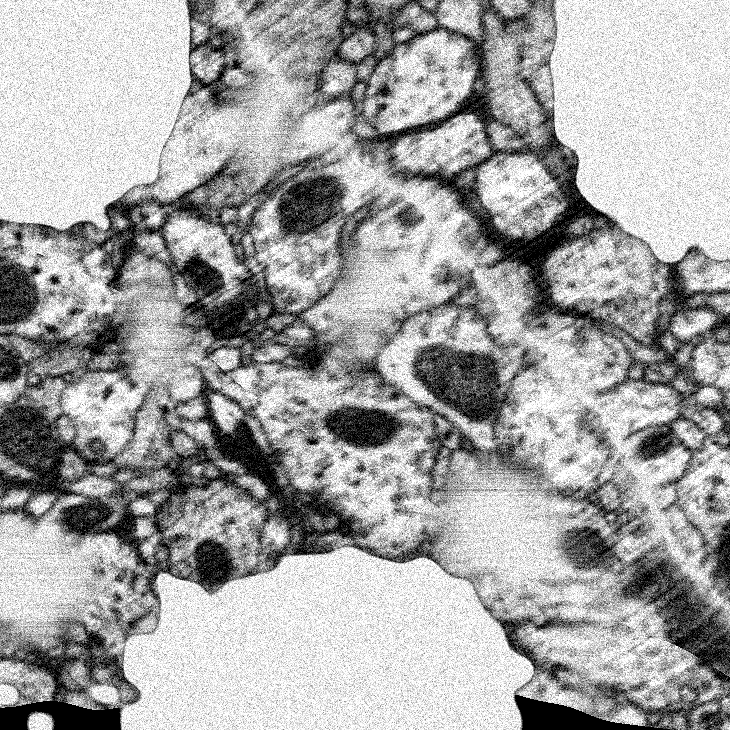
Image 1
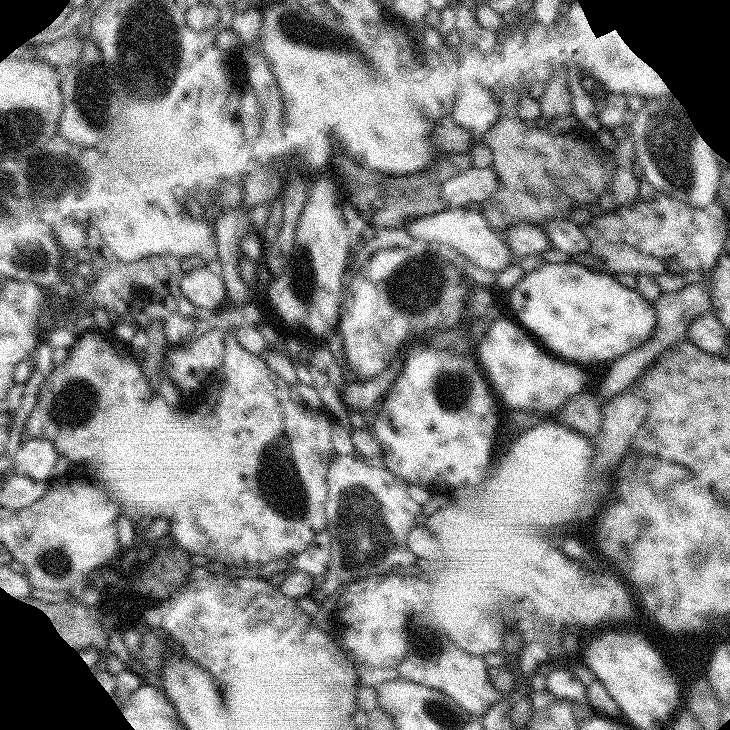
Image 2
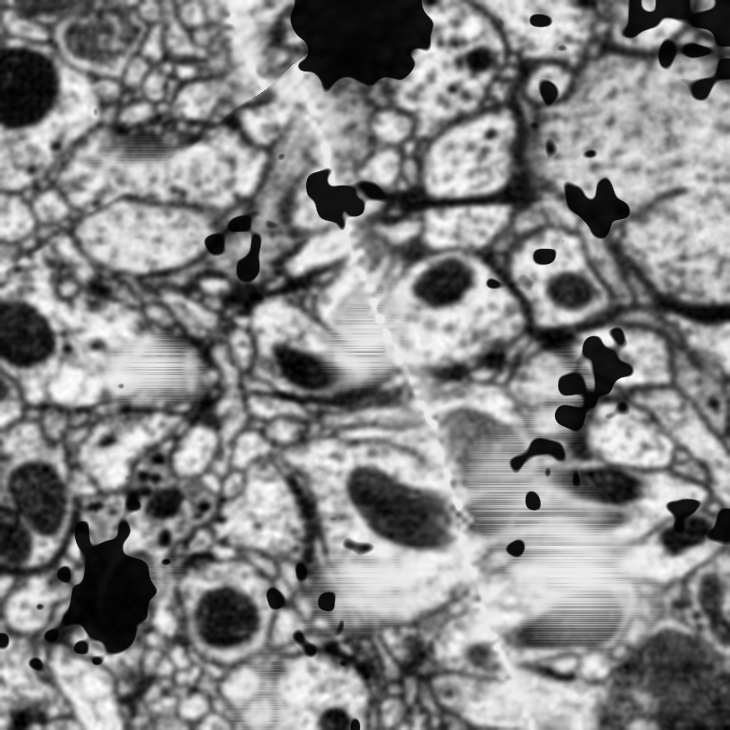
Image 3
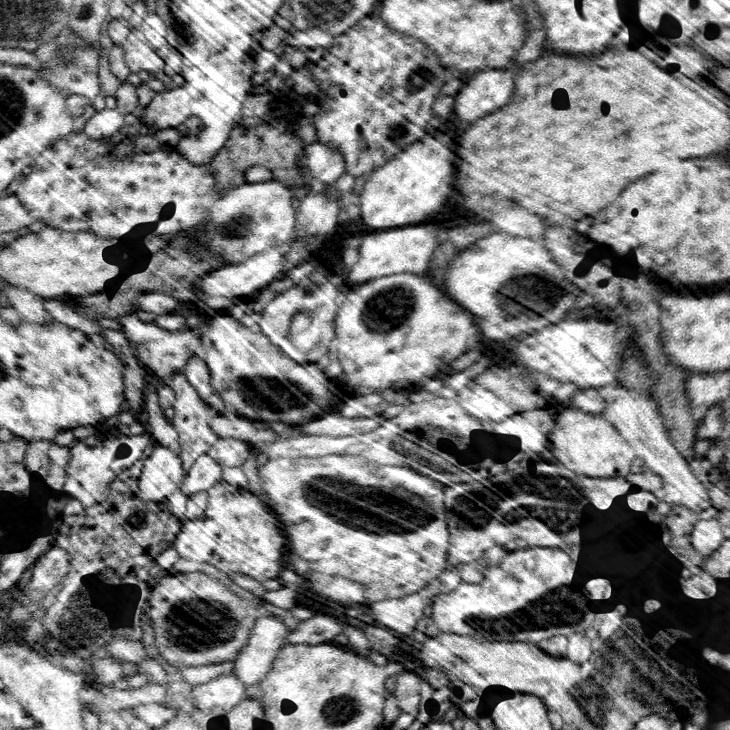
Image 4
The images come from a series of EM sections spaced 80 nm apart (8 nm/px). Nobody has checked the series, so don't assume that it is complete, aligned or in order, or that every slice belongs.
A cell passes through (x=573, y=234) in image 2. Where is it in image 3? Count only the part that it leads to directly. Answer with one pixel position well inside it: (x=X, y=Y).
(x=390, y=127)

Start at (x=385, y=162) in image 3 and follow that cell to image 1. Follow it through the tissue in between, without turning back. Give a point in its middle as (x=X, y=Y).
(x=338, y=79)

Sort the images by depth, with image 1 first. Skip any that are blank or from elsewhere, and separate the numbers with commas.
1, 2, 3, 4

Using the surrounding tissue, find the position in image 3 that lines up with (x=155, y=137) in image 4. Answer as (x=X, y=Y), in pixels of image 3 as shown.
(x=187, y=130)

